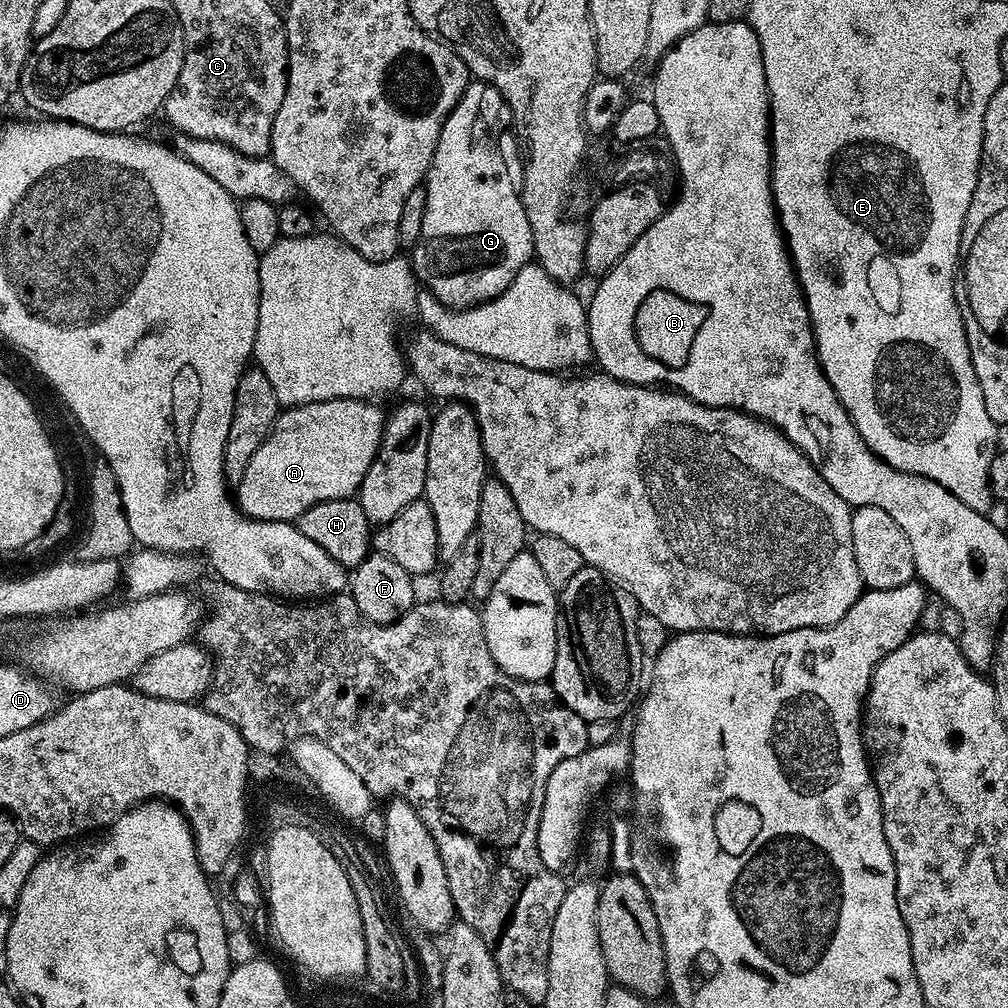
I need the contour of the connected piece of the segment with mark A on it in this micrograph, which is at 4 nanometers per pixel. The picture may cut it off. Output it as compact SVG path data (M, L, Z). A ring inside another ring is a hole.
M327 400L285 407L277 416L270 435L250 457L246 474L242 474L242 482L234 486L237 508L252 520L294 522L318 502L355 497L362 486L362 478L366 478L366 470L370 470L376 451L380 449L386 412L378 405L368 400Z

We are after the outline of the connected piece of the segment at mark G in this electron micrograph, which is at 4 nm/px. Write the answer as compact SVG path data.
M473 79L468 89L462 94L458 106L454 106L454 110L448 115L442 126L442 134L438 138L434 158L430 162L428 175L422 185L426 190L426 214L422 218L422 236L420 241L410 249L410 261L416 272L416 279L447 308L473 308L476 304L484 304L487 300L493 300L498 294L502 294L502 290L506 290L506 286L510 286L510 282L514 282L518 270L522 270L522 266L533 259L530 222L526 218L526 210L522 206L520 197L518 169L522 164L521 156L512 122L512 111L508 109L508 103L504 101L502 94L494 86L485 84L482 80Z

